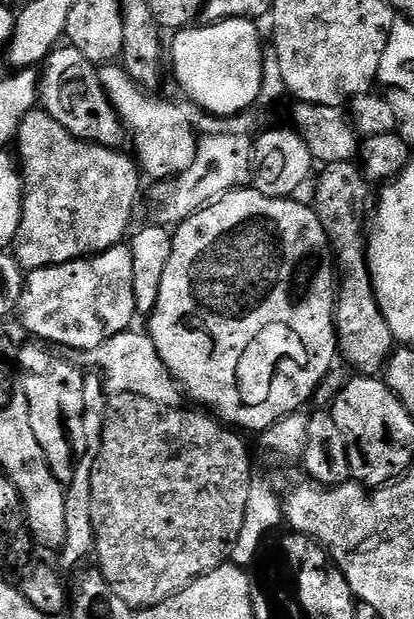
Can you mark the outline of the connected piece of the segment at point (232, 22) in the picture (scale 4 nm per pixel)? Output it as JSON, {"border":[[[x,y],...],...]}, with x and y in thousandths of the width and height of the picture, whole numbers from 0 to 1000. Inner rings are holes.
{"border":[[[563,27],[548,32],[522,34],[507,39],[495,39],[490,45],[452,44],[435,47],[420,53],[418,71],[408,74],[408,94],[413,99],[413,110],[423,113],[423,123],[435,139],[447,145],[452,157],[466,168],[498,178],[502,186],[517,186],[529,189],[563,189],[582,183],[594,183],[601,176],[609,176],[618,166],[623,152],[630,142],[633,132],[633,81],[635,81],[635,61],[626,55],[623,45],[611,39],[616,37],[604,27]]]}

